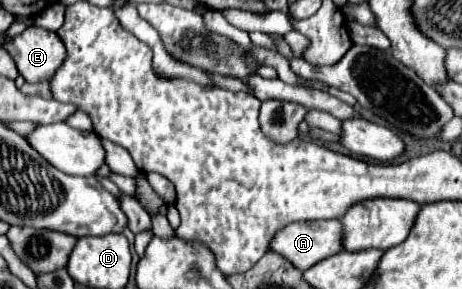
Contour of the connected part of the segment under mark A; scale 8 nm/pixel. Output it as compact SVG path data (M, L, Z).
M337 220L293 222L275 232L269 248L295 268L307 270L315 262L341 250L341 226Z

